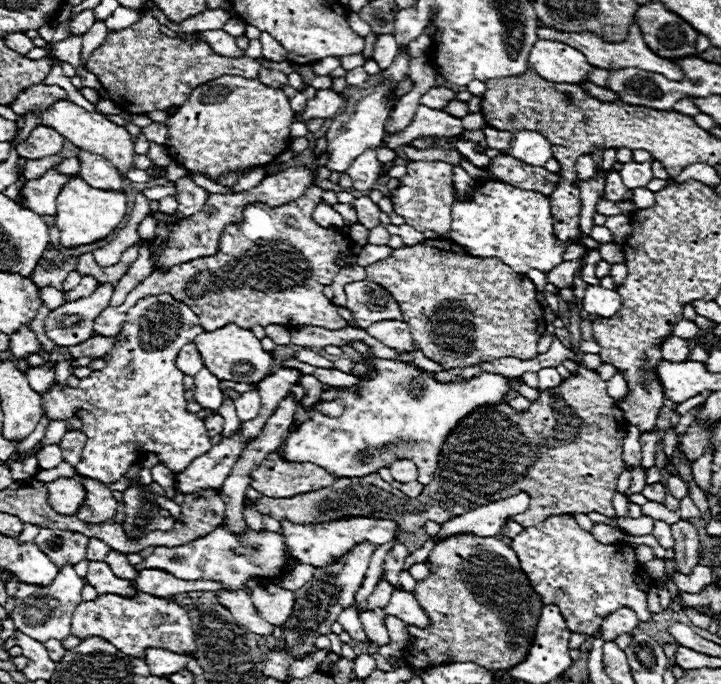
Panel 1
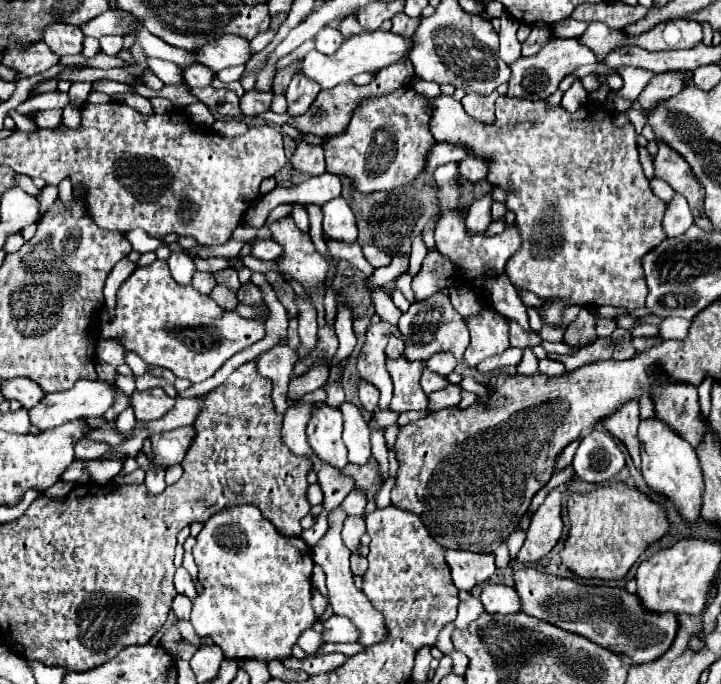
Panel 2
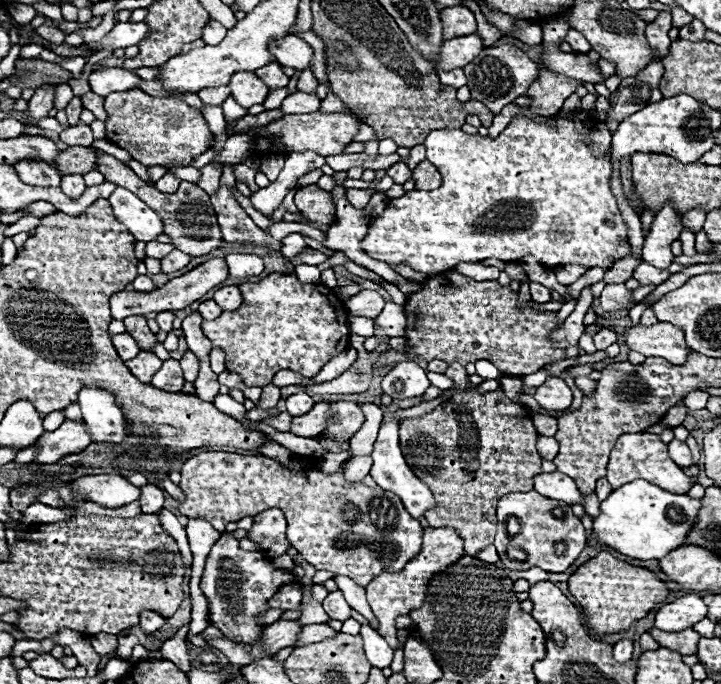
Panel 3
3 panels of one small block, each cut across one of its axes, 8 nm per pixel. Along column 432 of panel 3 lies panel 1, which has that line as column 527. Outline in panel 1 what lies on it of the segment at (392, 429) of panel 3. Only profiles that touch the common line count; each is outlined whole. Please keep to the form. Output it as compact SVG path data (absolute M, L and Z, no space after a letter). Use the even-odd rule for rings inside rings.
M522 492L512 498L480 506L476 510L470 510L462 516L456 516L440 524L440 530L438 534L434 534L434 538L440 542L456 534L474 534L474 536L484 536L484 538L496 536L498 530L506 524L506 518L510 514L522 514L526 508L528 508L528 494Z

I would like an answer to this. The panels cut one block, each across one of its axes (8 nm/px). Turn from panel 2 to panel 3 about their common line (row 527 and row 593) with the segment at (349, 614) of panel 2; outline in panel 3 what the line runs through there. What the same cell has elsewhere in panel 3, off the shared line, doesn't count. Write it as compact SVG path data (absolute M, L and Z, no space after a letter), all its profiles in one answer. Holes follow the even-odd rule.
M340 590L328 592L328 596L324 598L322 606L324 606L326 614L328 614L332 620L340 620L340 622L344 622L346 618L352 616L352 608L348 606L348 602L344 600L344 596L342 596Z

